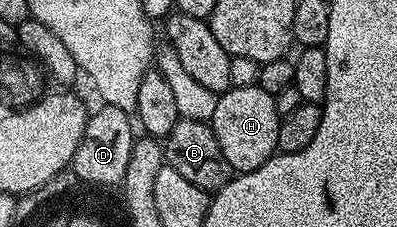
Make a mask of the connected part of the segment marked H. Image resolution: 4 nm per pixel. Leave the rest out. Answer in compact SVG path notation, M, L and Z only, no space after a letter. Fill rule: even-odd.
M258 84L252 87L231 87L221 94L209 125L214 129L220 151L224 153L235 174L256 171L256 167L275 156L280 118L276 111L274 94L264 91Z

